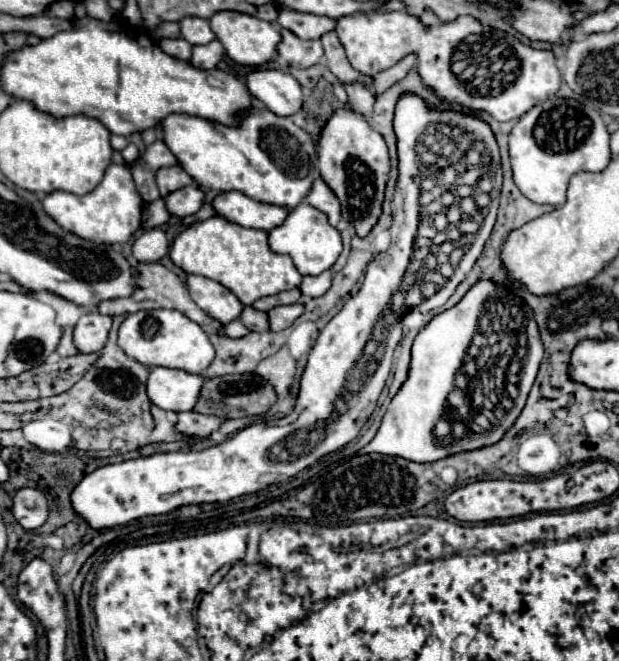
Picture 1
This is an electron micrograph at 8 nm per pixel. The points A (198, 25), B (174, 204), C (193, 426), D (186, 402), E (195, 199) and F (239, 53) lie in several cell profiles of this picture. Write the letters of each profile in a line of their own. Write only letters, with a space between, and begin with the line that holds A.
A
B E
C
D
F

